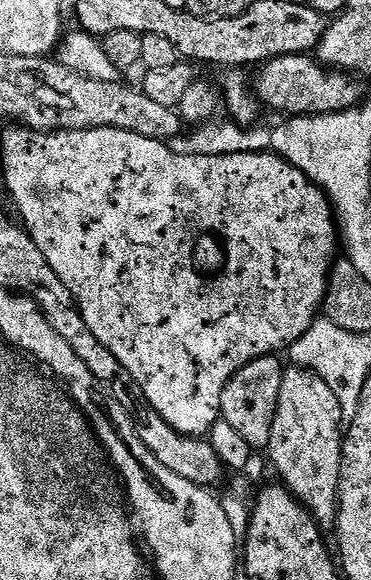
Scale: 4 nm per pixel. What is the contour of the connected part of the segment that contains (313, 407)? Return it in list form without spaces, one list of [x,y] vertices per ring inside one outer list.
[[[290,366],[282,373],[280,398],[272,434],[268,460],[278,471],[277,479],[289,488],[311,512],[323,529],[333,529],[338,523],[338,487],[342,473],[343,397],[337,396],[311,368]]]

